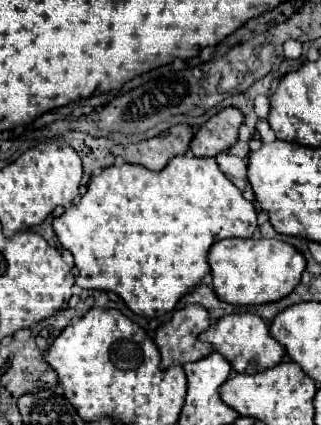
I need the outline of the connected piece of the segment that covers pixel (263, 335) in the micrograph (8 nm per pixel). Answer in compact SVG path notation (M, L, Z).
M237 312L237 314L219 318L215 324L211 324L205 332L199 334L199 340L211 342L213 348L219 354L223 354L231 362L233 370L239 374L255 374L259 370L273 368L285 356L285 348L269 334L267 322L261 320L261 316L251 312Z

